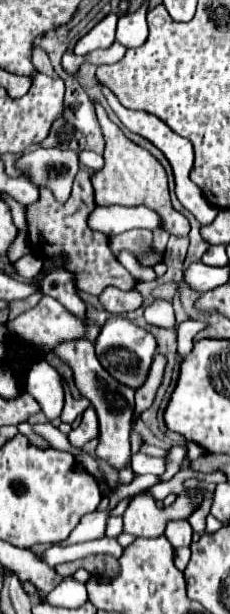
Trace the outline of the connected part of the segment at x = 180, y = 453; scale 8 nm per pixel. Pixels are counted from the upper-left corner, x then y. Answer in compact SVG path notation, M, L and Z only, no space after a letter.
M175 445L175 447L171 447L167 451L167 455L165 455L167 471L161 475L163 481L167 481L167 479L171 479L175 475L175 469L179 469L179 463L183 461L183 457L185 457L185 447L181 447L181 445Z

